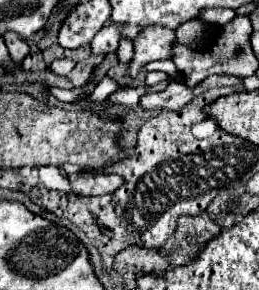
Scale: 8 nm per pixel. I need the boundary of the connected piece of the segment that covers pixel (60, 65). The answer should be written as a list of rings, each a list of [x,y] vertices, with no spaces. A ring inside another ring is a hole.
[[[61,58],[61,60],[53,60],[51,64],[51,70],[59,76],[67,76],[71,70],[75,68],[75,62],[71,58]]]

